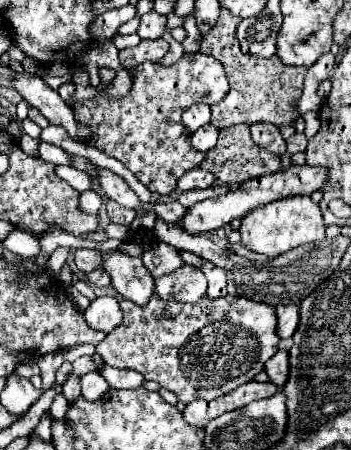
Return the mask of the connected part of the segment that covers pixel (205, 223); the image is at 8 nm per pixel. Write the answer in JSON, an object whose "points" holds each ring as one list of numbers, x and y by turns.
{"points":[[290,164,288,170,280,170,276,174,262,176,262,178,250,178,250,180,242,182,236,190,230,190,230,194,224,194,224,196,218,196,218,198,212,198,212,200,202,200,202,202,186,208,186,214,176,224,182,230,186,230,188,234,212,232,216,228,222,228,228,222,232,222,234,218,246,216,252,208,262,206,266,202,280,200,280,198,294,196,294,194,312,194,316,190,322,190,328,176,330,176,330,172,322,166,308,166,308,164,296,166,296,164]]}

